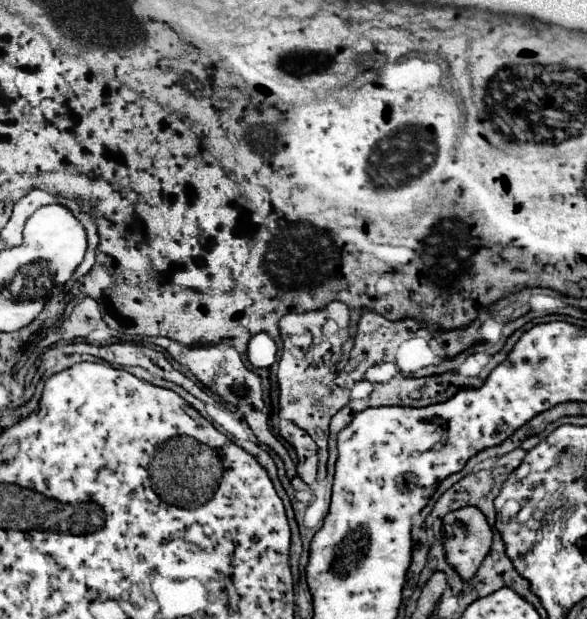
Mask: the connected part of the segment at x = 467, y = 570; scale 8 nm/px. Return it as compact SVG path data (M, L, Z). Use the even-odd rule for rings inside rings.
M468 505L456 511L450 511L444 517L444 549L446 549L446 559L448 563L460 573L464 581L468 581L484 561L484 557L490 551L492 543L492 529L488 525L488 519L484 513L478 513L478 507Z

